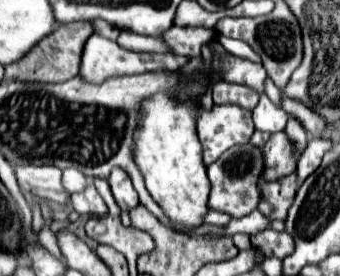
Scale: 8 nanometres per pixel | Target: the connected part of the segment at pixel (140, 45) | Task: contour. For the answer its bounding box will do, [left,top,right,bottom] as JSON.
[117,31,173,53]

